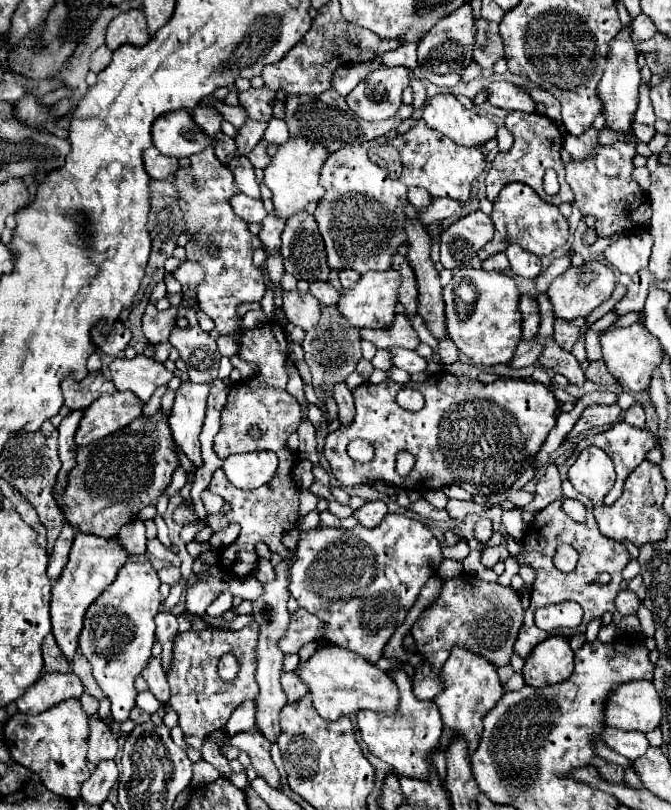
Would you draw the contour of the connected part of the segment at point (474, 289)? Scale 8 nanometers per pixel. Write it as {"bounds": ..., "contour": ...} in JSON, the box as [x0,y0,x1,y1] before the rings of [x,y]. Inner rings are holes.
{"bounds":[443,269,521,367],"contour":[[[459,269],[453,271],[451,283],[443,289],[445,299],[445,323],[447,323],[447,335],[457,345],[457,349],[471,359],[473,365],[489,367],[499,363],[509,363],[509,357],[513,357],[513,349],[521,341],[521,313],[517,309],[519,305],[519,291],[515,287],[515,281],[509,273],[499,271],[485,271],[485,269]]]}

